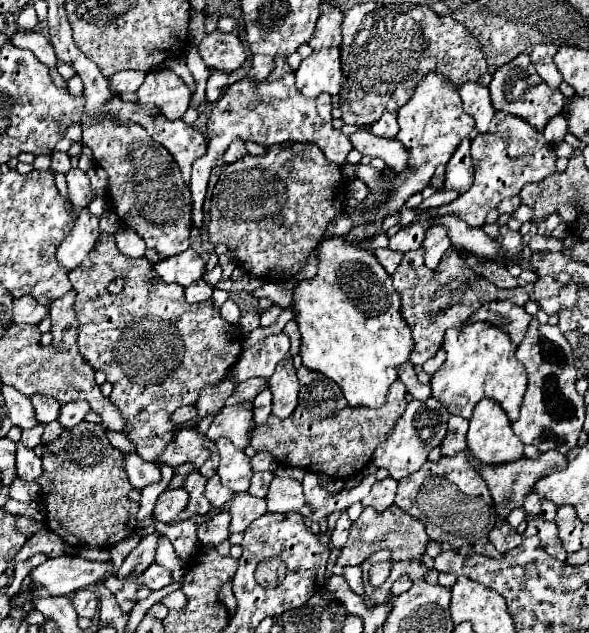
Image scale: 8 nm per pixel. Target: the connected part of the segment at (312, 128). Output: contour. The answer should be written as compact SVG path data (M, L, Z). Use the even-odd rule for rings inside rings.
M286 60L278 62L272 74L264 82L254 82L248 76L234 82L226 88L224 96L216 102L210 120L207 122L207 152L206 156L198 158L192 166L190 192L194 202L194 224L202 230L204 226L204 198L208 188L208 178L214 162L226 152L232 140L238 136L246 142L256 142L264 146L282 144L282 142L314 142L326 156L326 160L342 166L348 164L346 156L352 150L348 136L332 126L332 102L330 94L320 94L316 98L306 98L294 84L294 70Z

